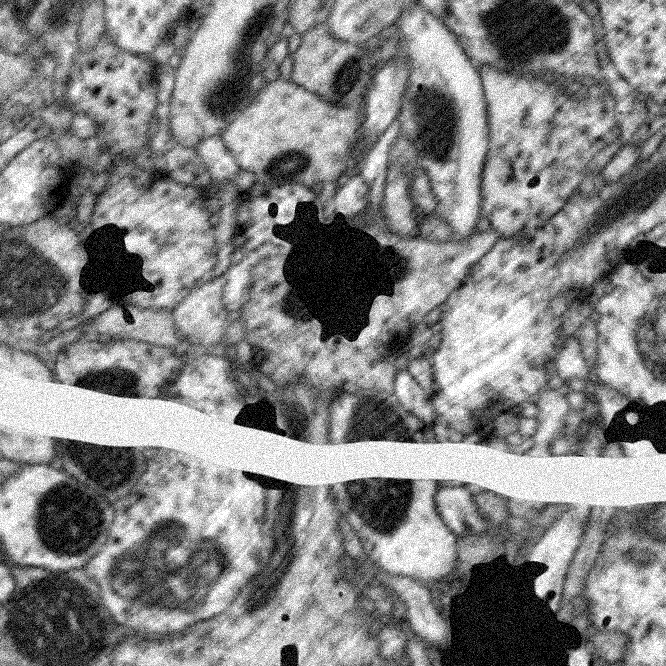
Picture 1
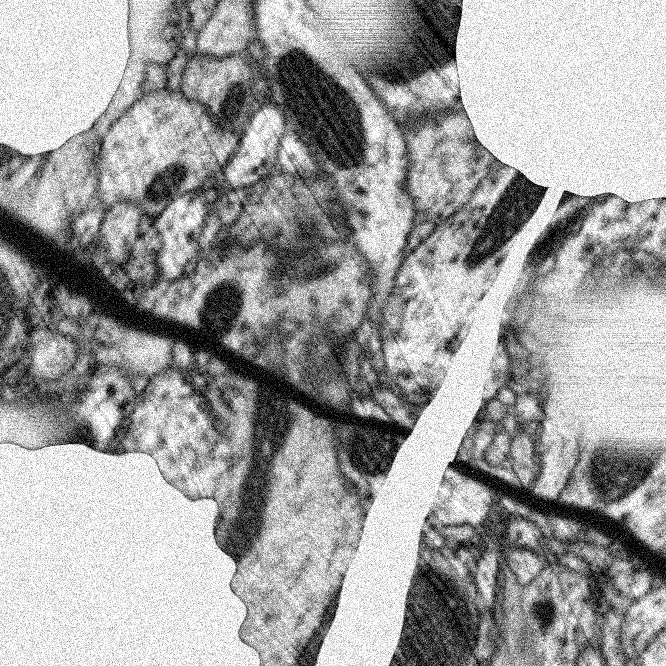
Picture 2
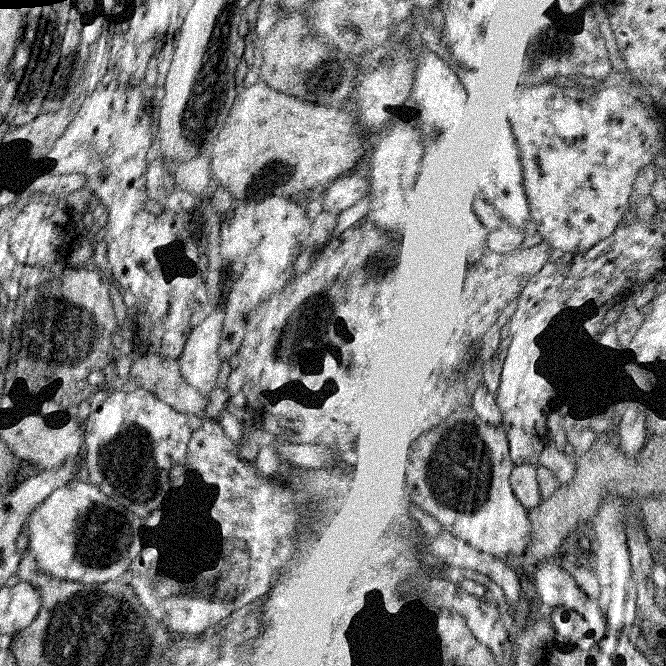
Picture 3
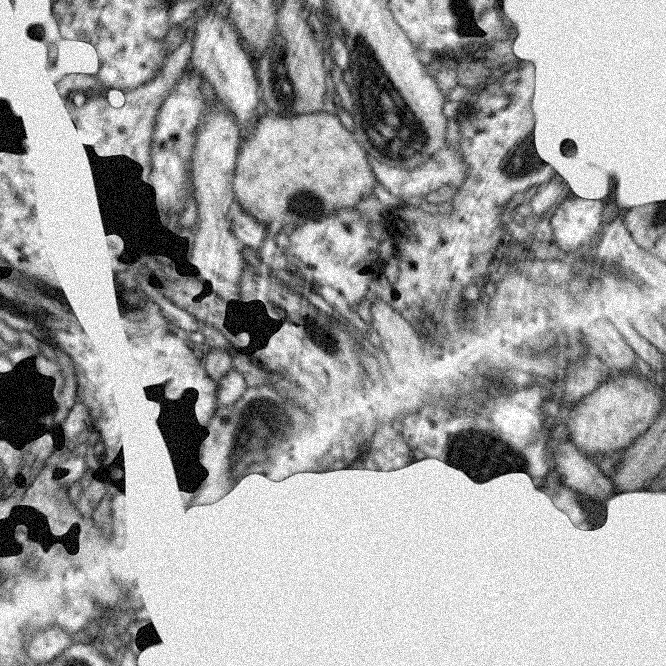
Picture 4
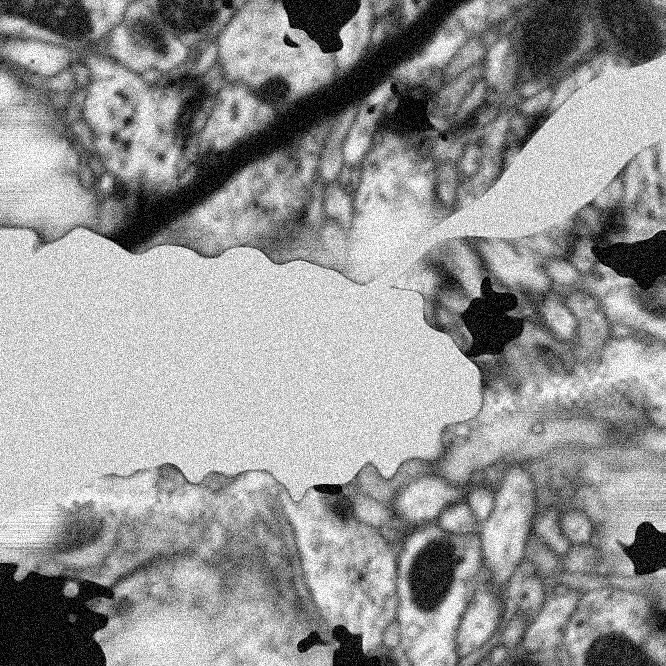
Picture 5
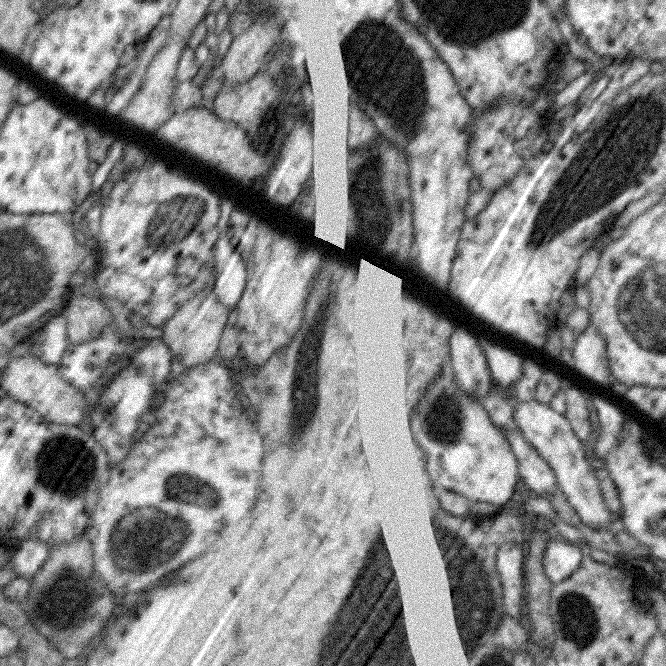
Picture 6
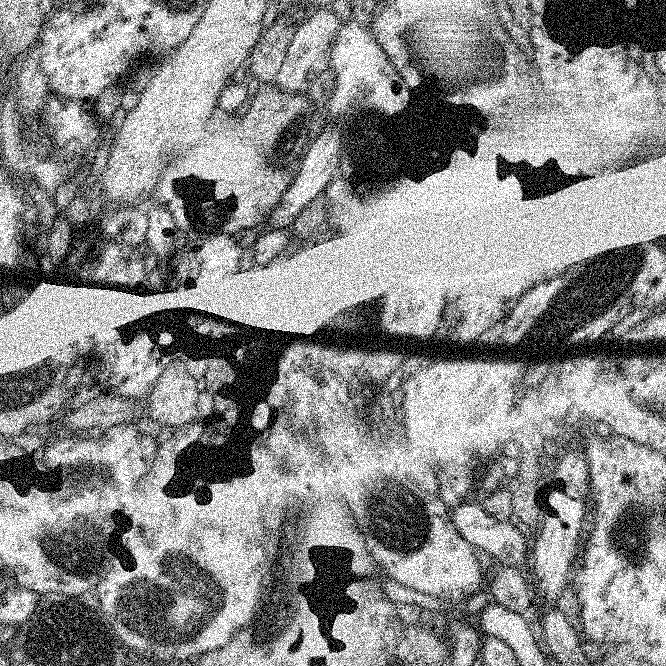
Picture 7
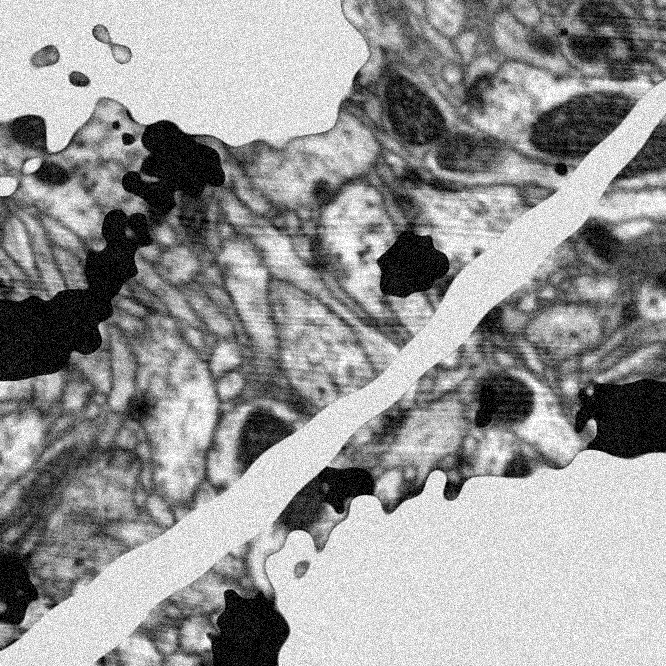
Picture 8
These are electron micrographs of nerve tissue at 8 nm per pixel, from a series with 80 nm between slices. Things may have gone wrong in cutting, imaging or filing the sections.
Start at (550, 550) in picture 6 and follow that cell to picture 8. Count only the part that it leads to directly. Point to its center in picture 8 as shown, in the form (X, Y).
(198, 635)

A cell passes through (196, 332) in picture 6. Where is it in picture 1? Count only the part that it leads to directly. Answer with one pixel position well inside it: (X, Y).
(200, 316)

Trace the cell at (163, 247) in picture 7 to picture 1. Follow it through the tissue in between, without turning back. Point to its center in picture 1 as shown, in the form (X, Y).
(224, 168)

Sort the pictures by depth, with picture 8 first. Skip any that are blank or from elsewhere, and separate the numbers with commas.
8, 5, 4, 3, 1, 7, 2, 6

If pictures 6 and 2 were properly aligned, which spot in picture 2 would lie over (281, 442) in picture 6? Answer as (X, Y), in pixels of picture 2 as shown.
(248, 452)

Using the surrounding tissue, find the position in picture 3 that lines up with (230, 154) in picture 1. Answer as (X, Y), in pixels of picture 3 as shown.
(209, 180)

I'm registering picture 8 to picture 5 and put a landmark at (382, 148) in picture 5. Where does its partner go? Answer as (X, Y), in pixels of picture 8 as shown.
(164, 318)

